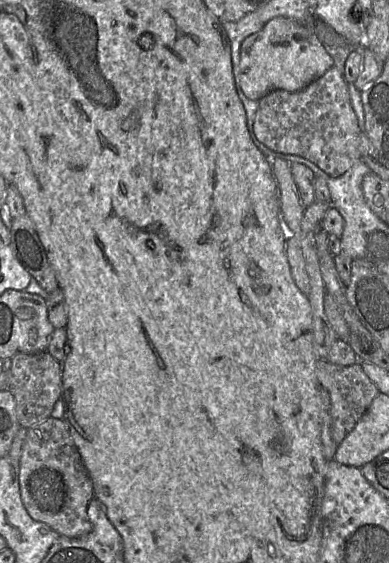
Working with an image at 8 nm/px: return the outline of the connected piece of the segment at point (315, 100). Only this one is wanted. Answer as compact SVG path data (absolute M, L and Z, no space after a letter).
M335 66L299 91L276 89L266 93L259 99L253 132L257 140L268 149L281 154L293 154L306 158L332 177L342 176L361 159L361 130L351 104L348 83L343 77L343 72Z

